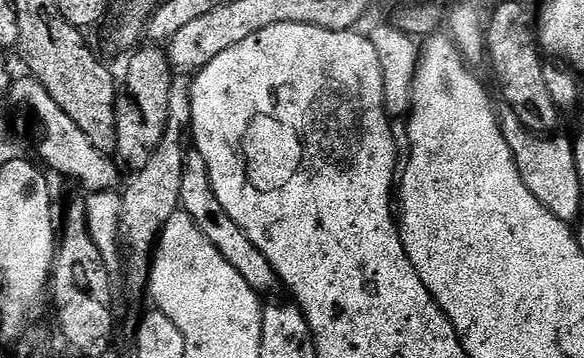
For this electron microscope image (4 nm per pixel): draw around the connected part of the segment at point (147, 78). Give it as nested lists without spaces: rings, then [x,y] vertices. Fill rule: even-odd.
[[[150,47],[154,49],[139,48],[134,58],[126,65],[126,82],[121,82],[120,92],[114,102],[114,122],[116,123],[115,137],[116,157],[123,166],[127,165],[127,170],[137,171],[143,169],[152,159],[152,151],[160,147],[160,139],[166,133],[166,120],[168,119],[168,95],[170,94],[170,83],[172,80],[172,70],[170,58],[167,50],[162,47]]]

